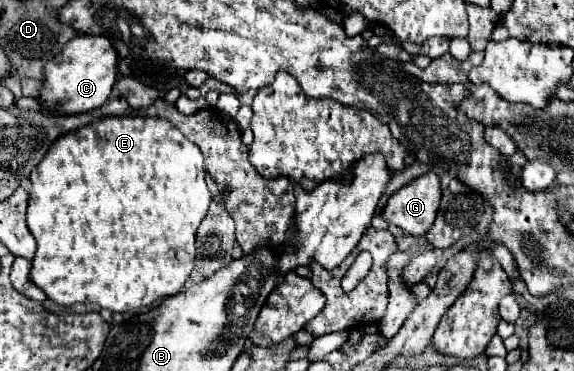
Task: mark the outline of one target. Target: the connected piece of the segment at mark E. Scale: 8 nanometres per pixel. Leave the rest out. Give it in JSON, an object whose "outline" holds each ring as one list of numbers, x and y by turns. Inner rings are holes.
{"outline":[[108,115,106,119,100,117,90,125,84,125,80,129,68,131,60,139,52,143,52,147,46,151,38,167,32,171,30,181,30,199,28,199,28,229,34,235,38,249,32,261,32,271,30,271,30,281,36,283,48,299,60,303,60,305,74,305,74,303,98,303,104,309,110,311,130,311,138,307,148,307,150,303,176,295,192,267,194,267,194,257,196,257,196,245,194,245,194,235,198,225,202,223,208,207,210,207,210,191,206,187,206,171,202,163,202,153,196,145,192,145,168,119,164,117,150,117,150,115]]}

